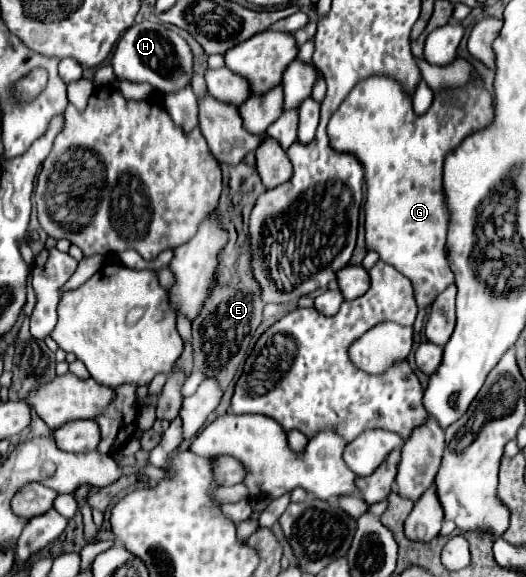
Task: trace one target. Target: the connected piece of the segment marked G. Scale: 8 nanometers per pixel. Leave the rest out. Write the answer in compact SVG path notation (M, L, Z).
M375 74L367 80L357 82L349 96L341 102L327 124L327 134L331 148L337 152L353 154L359 158L365 172L365 246L375 250L379 258L407 276L415 290L415 300L419 308L429 306L441 290L453 282L453 272L447 262L445 234L449 228L449 212L443 196L443 160L445 154L461 142L461 138L485 128L493 118L491 94L483 80L473 80L465 86L441 88L433 96L433 104L425 114L415 114L409 94L401 90L395 78Z

